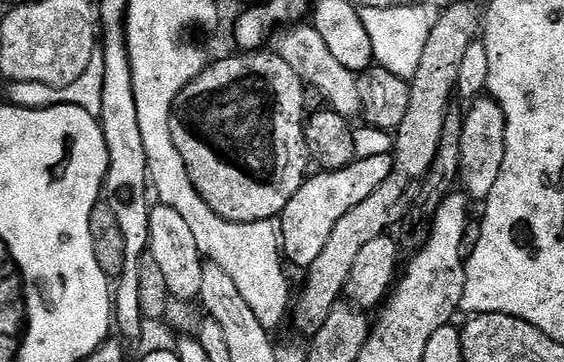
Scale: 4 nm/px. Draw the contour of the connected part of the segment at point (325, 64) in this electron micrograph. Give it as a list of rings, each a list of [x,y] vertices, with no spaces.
[[[311,23],[300,25],[297,29],[293,27],[284,27],[275,34],[274,51],[298,75],[309,90],[317,89],[325,97],[327,108],[342,114],[349,119],[355,118],[362,110],[362,95],[358,95],[357,74],[351,73],[338,59],[334,59],[334,54],[326,48],[326,42],[322,35],[318,35],[316,26]]]

